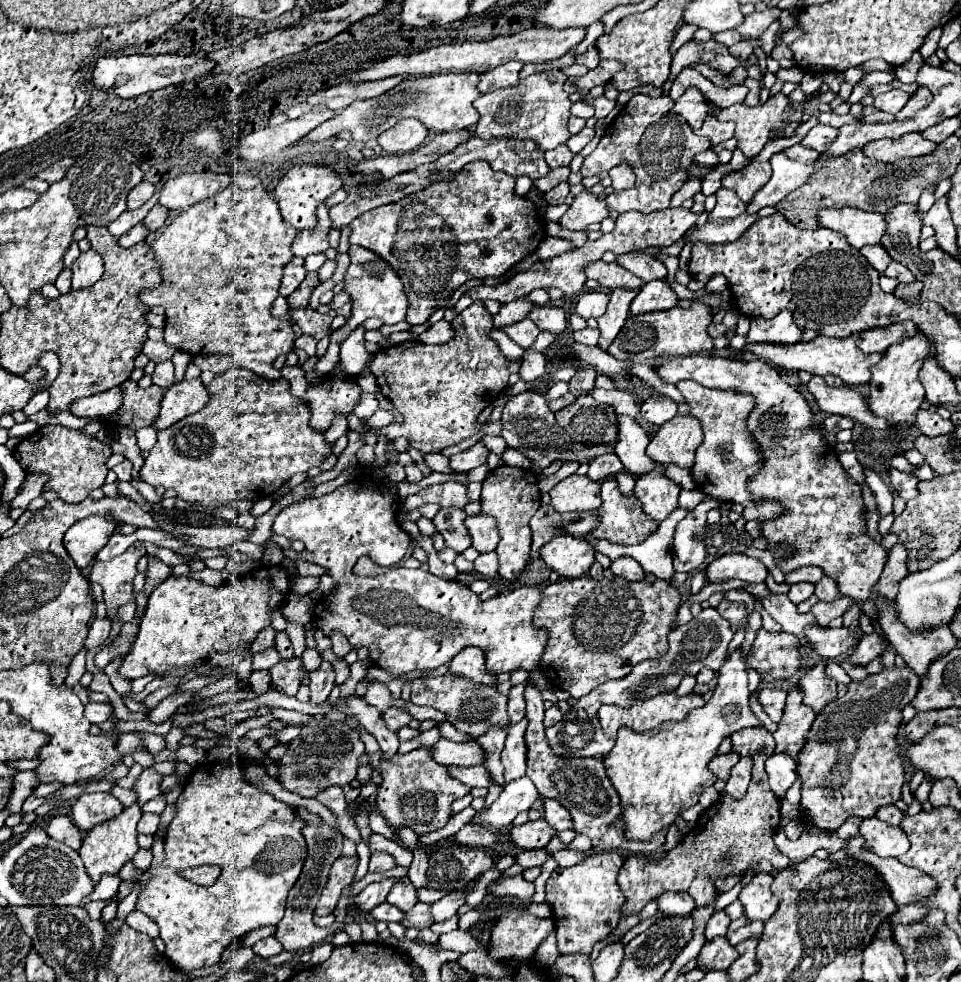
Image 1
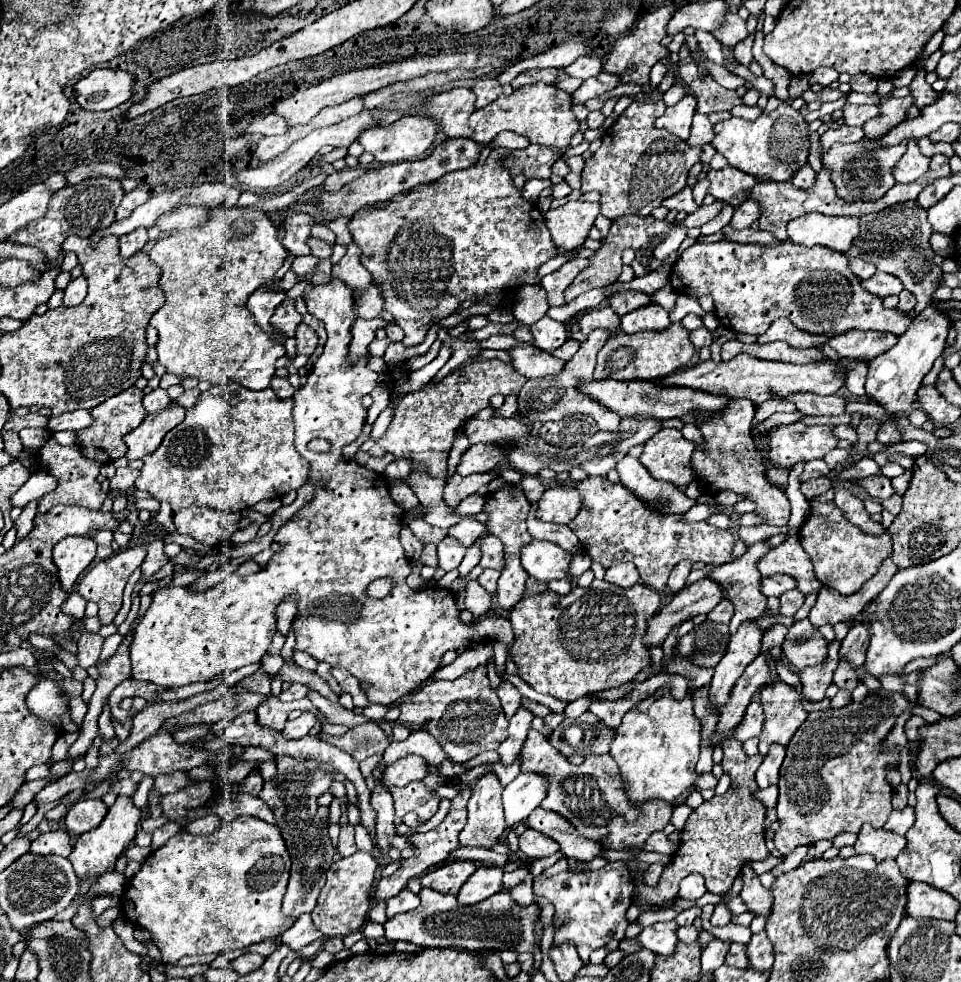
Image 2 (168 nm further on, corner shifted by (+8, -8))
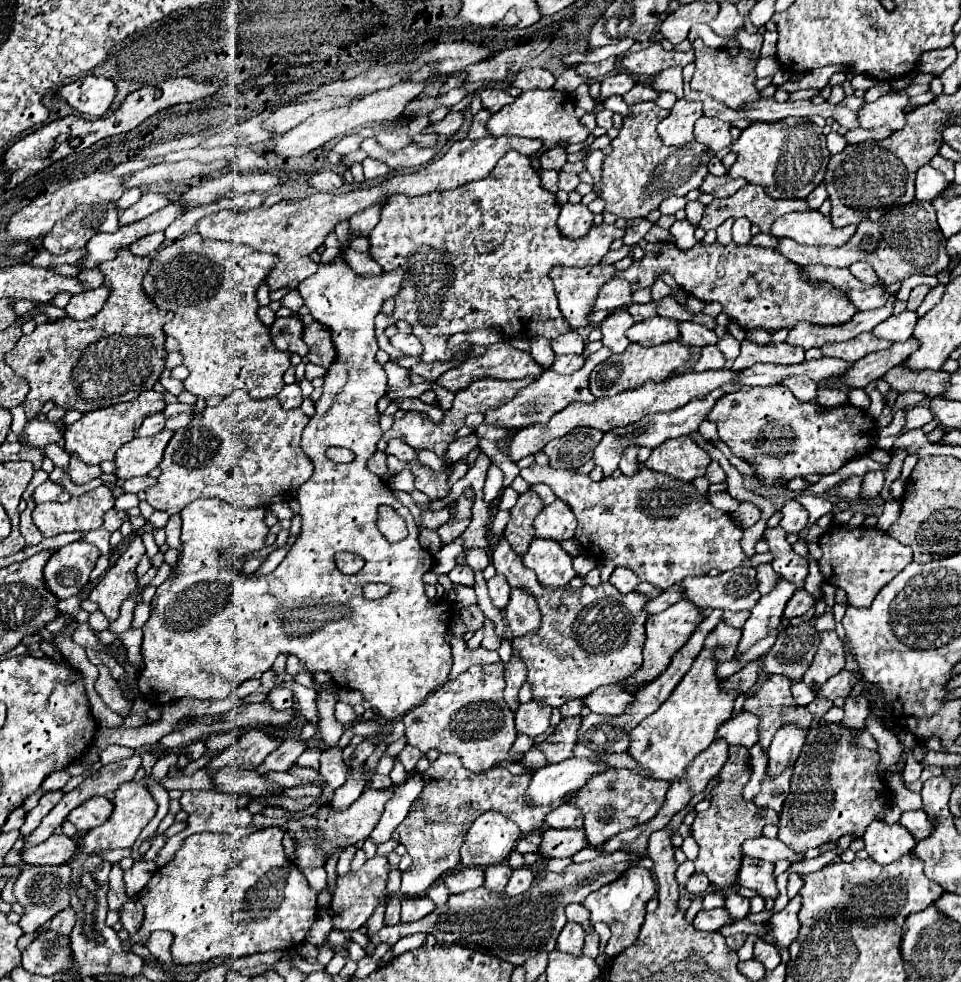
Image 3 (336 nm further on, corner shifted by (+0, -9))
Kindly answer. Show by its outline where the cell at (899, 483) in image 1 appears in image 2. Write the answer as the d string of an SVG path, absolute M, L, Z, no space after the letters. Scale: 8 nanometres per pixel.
M882 475L854 479L854 483L862 485L870 493L870 497L874 497L874 499L888 499L894 493L894 489L890 485L890 479L888 477L882 477Z

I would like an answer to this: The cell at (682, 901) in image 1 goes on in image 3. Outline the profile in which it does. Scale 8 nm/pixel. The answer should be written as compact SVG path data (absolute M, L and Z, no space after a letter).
M714 908L714 910L702 910L696 914L696 918L692 920L696 930L708 930L714 932L724 924L730 924L732 920L728 918L728 914L722 908Z

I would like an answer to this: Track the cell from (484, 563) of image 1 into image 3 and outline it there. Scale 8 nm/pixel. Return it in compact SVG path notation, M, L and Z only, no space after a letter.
M496 574L486 584L488 584L488 594L492 598L492 604L502 610L508 604L508 598L510 598L510 586L508 586L508 582L504 580L504 576Z

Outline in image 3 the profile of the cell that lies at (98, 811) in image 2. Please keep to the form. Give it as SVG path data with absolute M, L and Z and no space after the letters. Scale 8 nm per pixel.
M96 796L96 798L90 798L88 802L84 802L82 806L74 808L70 814L68 814L68 820L80 830L80 832L88 832L96 826L102 826L110 814L112 814L114 806L108 798L104 796Z

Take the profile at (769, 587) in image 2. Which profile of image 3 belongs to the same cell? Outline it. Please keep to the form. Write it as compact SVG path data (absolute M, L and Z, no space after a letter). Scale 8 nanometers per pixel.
M760 564L756 570L758 570L758 574L756 574L758 590L760 590L762 594L772 592L772 588L780 582L780 576L776 576L776 572L772 570L772 566L770 566L770 564Z

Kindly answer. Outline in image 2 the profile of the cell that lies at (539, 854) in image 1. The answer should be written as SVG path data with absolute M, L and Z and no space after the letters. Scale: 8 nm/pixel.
M516 869L512 873L504 873L504 887L506 889L512 889L512 887L520 885L524 881L526 873L528 873L528 869Z

